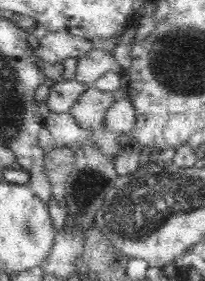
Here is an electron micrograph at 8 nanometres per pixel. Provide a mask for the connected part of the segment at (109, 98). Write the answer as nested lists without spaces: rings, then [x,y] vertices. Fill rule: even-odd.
[[[89,85],[88,90],[79,98],[70,110],[84,132],[103,127],[105,114],[115,102],[117,94],[111,91],[99,91]]]

